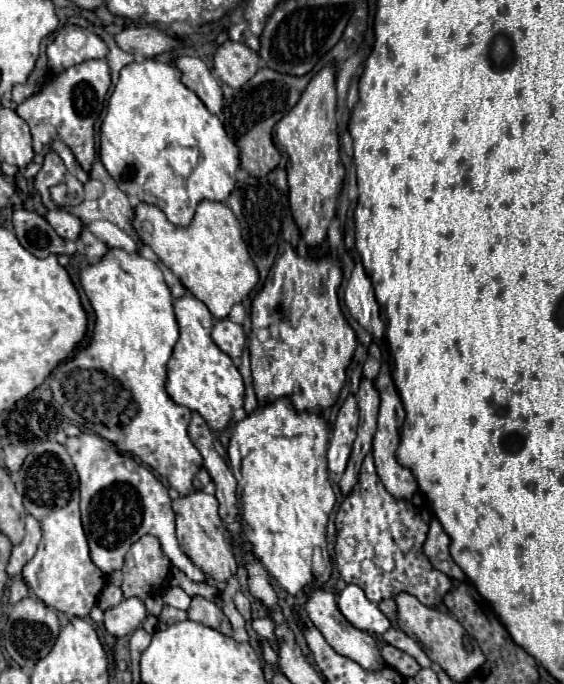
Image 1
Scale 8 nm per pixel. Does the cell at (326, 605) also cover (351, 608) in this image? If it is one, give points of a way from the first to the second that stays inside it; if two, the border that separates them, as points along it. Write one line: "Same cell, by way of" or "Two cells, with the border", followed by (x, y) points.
Two cells, with the border (337, 595), (338, 607), (342, 615), (356, 629), (367, 631), (376, 638)

